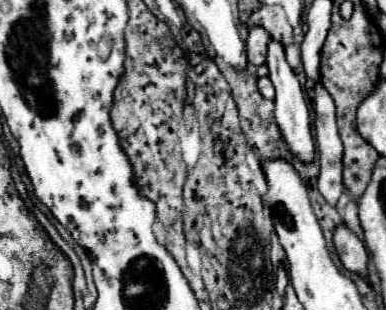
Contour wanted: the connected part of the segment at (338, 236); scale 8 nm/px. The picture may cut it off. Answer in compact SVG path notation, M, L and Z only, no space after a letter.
M343 224L335 230L333 240L335 240L335 248L337 248L339 260L345 266L345 270L355 272L359 276L365 276L369 256L367 256L363 242L351 230L347 230Z

